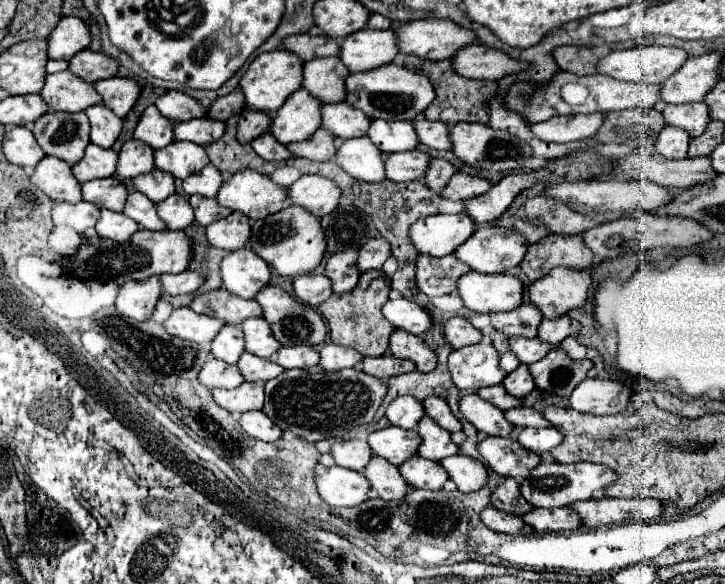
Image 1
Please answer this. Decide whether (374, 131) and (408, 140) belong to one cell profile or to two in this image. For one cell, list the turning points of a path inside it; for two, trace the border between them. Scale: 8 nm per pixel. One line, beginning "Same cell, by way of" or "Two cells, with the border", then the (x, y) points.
Same cell, by way of (401, 140)

